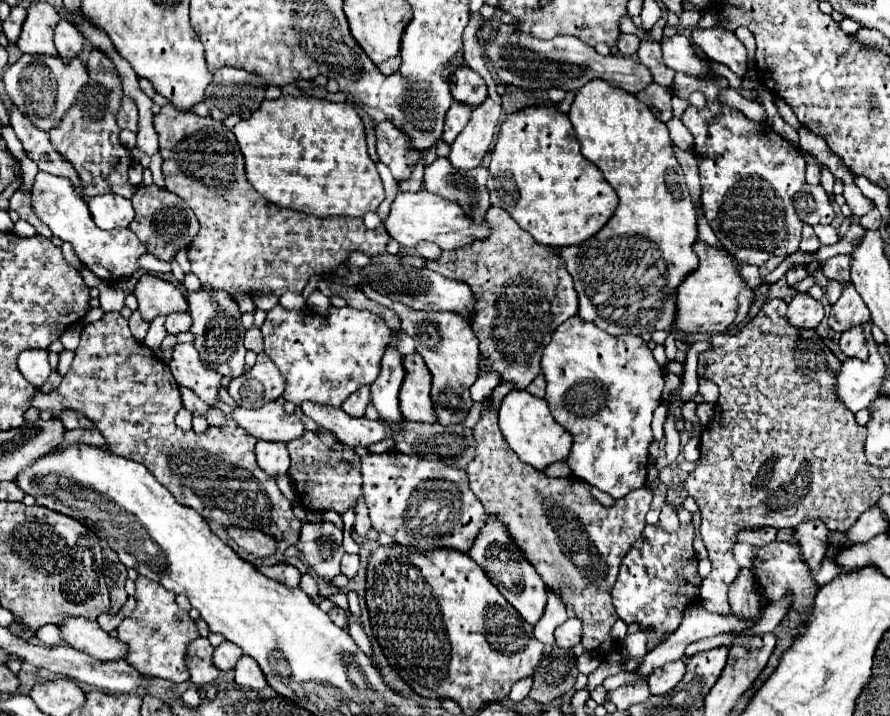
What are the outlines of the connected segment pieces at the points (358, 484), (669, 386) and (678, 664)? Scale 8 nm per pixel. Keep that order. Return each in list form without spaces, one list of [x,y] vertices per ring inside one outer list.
[[[320,427],[318,431],[306,431],[302,437],[286,443],[290,451],[290,469],[288,475],[294,479],[298,499],[308,511],[328,511],[334,509],[336,513],[344,515],[344,511],[354,509],[358,499],[362,497],[362,473],[360,473],[360,455],[352,447],[344,447],[340,441],[329,431]]]
[[[666,373],[664,375],[664,391],[662,391],[662,403],[668,403],[670,395],[674,389],[678,389],[682,385],[682,379],[678,375],[672,375],[672,373]]]
[[[674,661],[674,663],[666,663],[664,667],[654,669],[648,675],[648,685],[652,695],[662,695],[662,693],[670,693],[670,689],[674,689],[680,679],[686,673],[686,665],[684,661]]]

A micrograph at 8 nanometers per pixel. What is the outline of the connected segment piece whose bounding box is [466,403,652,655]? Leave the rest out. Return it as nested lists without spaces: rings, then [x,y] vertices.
[[[490,403],[484,405],[482,419],[474,427],[474,435],[478,441],[476,457],[466,467],[466,473],[470,477],[470,489],[474,489],[474,495],[482,501],[482,505],[486,507],[486,513],[494,513],[508,527],[512,539],[524,551],[526,559],[536,567],[546,587],[560,591],[564,603],[572,605],[574,615],[584,625],[584,635],[580,641],[584,651],[594,653],[594,655],[614,653],[618,645],[612,641],[610,631],[618,615],[614,613],[610,593],[616,583],[620,561],[630,551],[634,541],[642,535],[642,529],[646,527],[644,517],[650,509],[652,491],[648,487],[634,489],[634,493],[628,493],[626,497],[618,499],[612,507],[604,507],[590,495],[590,491],[582,485],[582,481],[574,477],[548,479],[544,473],[538,473],[538,469],[530,469],[530,465],[522,463],[518,455],[506,445],[498,429],[498,413],[490,407]]]

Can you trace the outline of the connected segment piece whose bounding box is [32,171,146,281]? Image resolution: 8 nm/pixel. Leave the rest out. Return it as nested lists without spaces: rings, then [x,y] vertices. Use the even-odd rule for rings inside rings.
[[[38,171],[32,187],[32,209],[56,237],[72,243],[80,261],[100,279],[118,281],[122,277],[130,277],[140,267],[138,257],[146,253],[146,247],[138,241],[138,237],[134,237],[130,229],[114,229],[114,231],[98,229],[92,221],[86,201],[78,193],[74,193],[68,179]]]

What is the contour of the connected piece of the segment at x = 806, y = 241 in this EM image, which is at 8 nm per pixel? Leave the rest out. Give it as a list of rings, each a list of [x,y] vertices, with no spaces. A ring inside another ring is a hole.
[[[804,225],[804,231],[802,231],[802,241],[800,241],[800,251],[804,253],[814,253],[820,249],[820,241],[818,237],[814,235],[814,229],[810,225]]]

